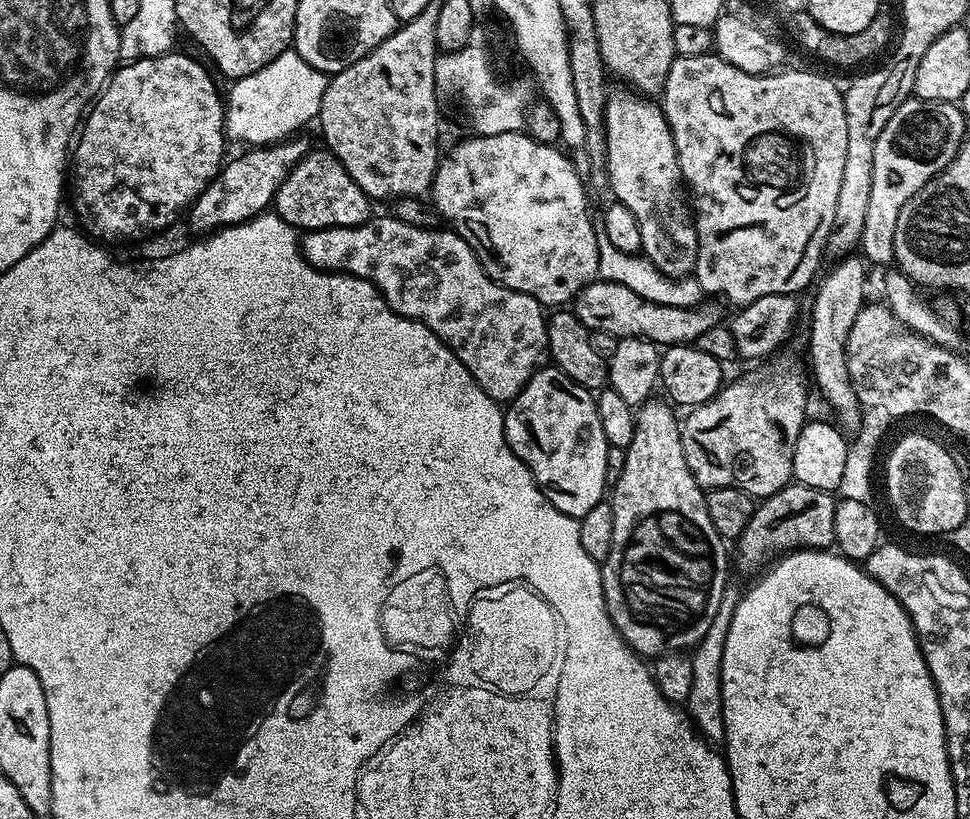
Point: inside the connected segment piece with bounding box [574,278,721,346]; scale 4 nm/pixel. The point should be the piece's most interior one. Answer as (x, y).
(603, 306)

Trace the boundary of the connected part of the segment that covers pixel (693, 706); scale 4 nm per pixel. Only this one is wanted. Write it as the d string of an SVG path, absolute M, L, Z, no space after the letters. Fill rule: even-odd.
M734 580L724 585L721 601L718 606L718 612L714 616L714 621L710 624L709 629L703 638L699 641L691 653L691 694L686 701L686 710L699 730L699 733L713 743L721 743L724 739L724 719L721 714L721 682L720 666L722 650L724 649L725 636L729 630L730 618L736 605L740 601L742 588Z

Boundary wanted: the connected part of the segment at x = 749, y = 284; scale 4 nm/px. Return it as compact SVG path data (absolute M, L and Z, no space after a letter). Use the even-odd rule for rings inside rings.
M715 54L677 56L676 61L670 66L670 74L666 74L664 83L664 117L672 131L680 175L690 193L690 204L694 209L698 238L694 278L700 284L701 293L708 295L709 292L712 296L724 295L730 303L736 304L735 306L749 304L766 294L800 294L812 279L817 279L821 271L820 259L825 259L826 256L828 235L834 222L834 205L838 202L838 190L842 190L842 169L846 163L844 93L839 87L836 89L836 84L830 77L823 76L820 72L784 71L777 70L771 74L755 76L730 66L730 62Z

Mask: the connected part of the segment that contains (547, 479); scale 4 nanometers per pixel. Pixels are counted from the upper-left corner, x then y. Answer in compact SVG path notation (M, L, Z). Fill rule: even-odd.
M541 367L511 400L504 412L504 437L513 454L532 471L532 477L544 491L545 498L562 514L573 518L585 516L605 499L606 454L610 445L606 434L602 434L593 393L574 383L560 368Z

